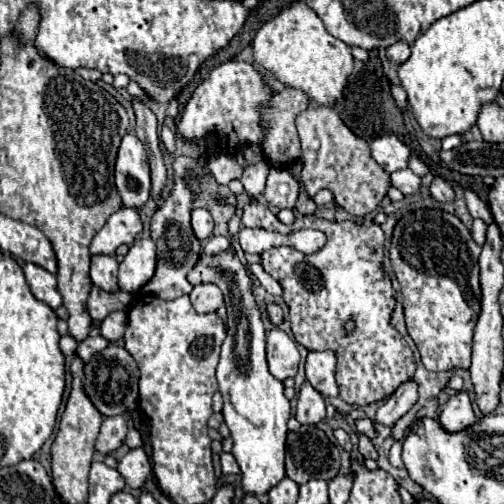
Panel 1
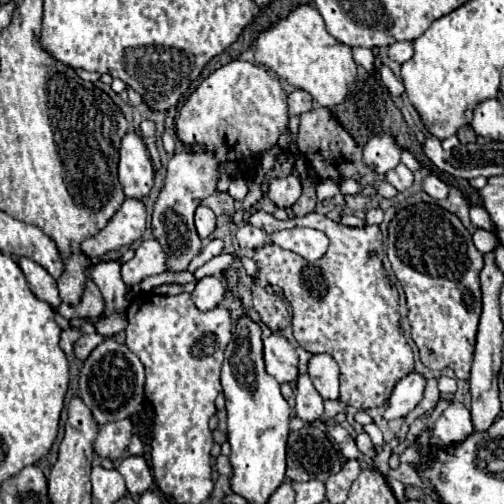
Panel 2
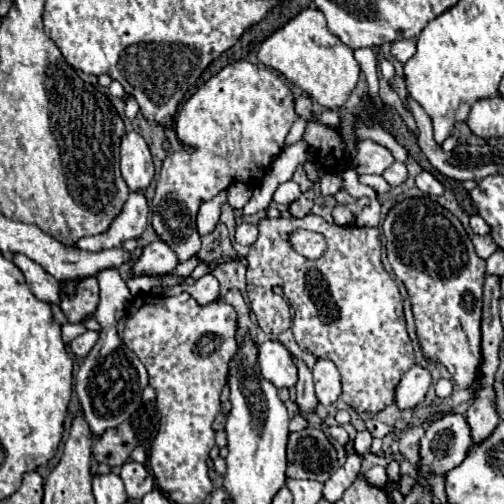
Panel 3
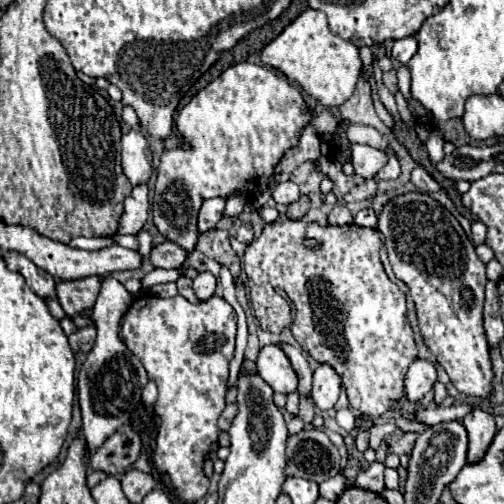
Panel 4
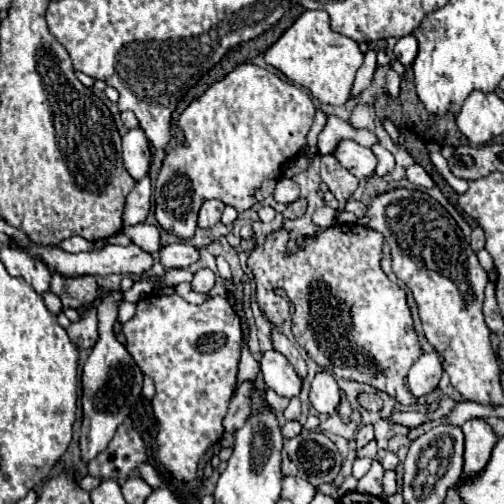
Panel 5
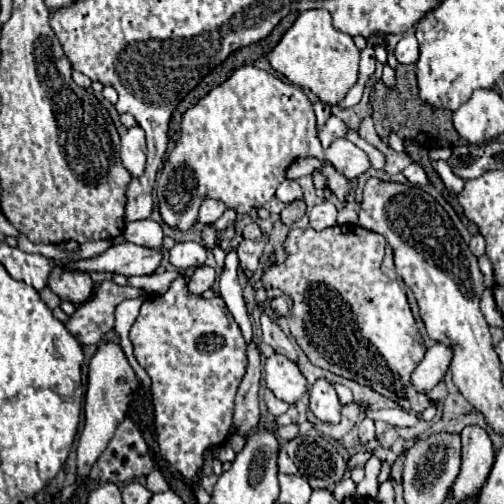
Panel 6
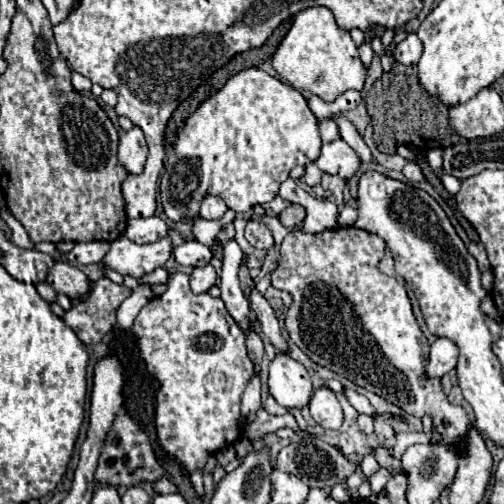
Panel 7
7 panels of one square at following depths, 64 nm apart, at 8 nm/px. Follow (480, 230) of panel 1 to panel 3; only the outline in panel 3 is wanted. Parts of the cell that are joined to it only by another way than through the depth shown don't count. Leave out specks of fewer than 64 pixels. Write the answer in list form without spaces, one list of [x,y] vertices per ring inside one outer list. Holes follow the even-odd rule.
[[[474,236],[472,242],[474,242],[474,248],[476,248],[476,254],[482,260],[488,260],[496,252],[496,244],[492,242],[490,236]]]

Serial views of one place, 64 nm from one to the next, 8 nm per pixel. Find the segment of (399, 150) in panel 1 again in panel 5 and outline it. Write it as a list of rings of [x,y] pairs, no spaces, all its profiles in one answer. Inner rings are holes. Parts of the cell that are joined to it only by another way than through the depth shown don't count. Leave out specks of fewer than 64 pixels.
[[[340,140],[332,156],[356,178],[366,178],[376,168],[376,158],[370,148],[356,144],[354,140]]]

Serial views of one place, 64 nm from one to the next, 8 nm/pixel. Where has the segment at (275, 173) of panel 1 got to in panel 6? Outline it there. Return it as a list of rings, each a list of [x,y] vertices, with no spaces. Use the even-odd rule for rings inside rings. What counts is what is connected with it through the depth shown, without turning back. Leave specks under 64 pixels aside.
[[[284,180],[276,190],[276,198],[280,198],[280,201],[285,204],[289,204],[296,200],[302,200],[304,194],[302,194],[302,188],[298,186],[296,180]]]

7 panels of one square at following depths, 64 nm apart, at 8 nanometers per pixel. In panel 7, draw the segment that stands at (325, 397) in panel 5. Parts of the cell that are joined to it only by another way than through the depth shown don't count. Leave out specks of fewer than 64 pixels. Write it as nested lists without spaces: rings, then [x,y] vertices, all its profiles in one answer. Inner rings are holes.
[[[318,388],[314,392],[310,400],[310,414],[314,422],[324,430],[338,430],[344,420],[342,406],[330,388]]]

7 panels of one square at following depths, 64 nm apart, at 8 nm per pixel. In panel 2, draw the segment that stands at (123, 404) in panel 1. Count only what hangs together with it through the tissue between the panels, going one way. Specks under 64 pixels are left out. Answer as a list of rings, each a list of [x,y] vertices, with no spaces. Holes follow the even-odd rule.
[[[106,336],[100,346],[92,350],[92,354],[84,360],[78,378],[78,390],[82,402],[90,408],[92,418],[98,426],[108,422],[116,422],[118,418],[130,418],[130,414],[138,412],[144,404],[144,366],[138,356],[128,350],[126,344],[116,342],[114,336]]]

